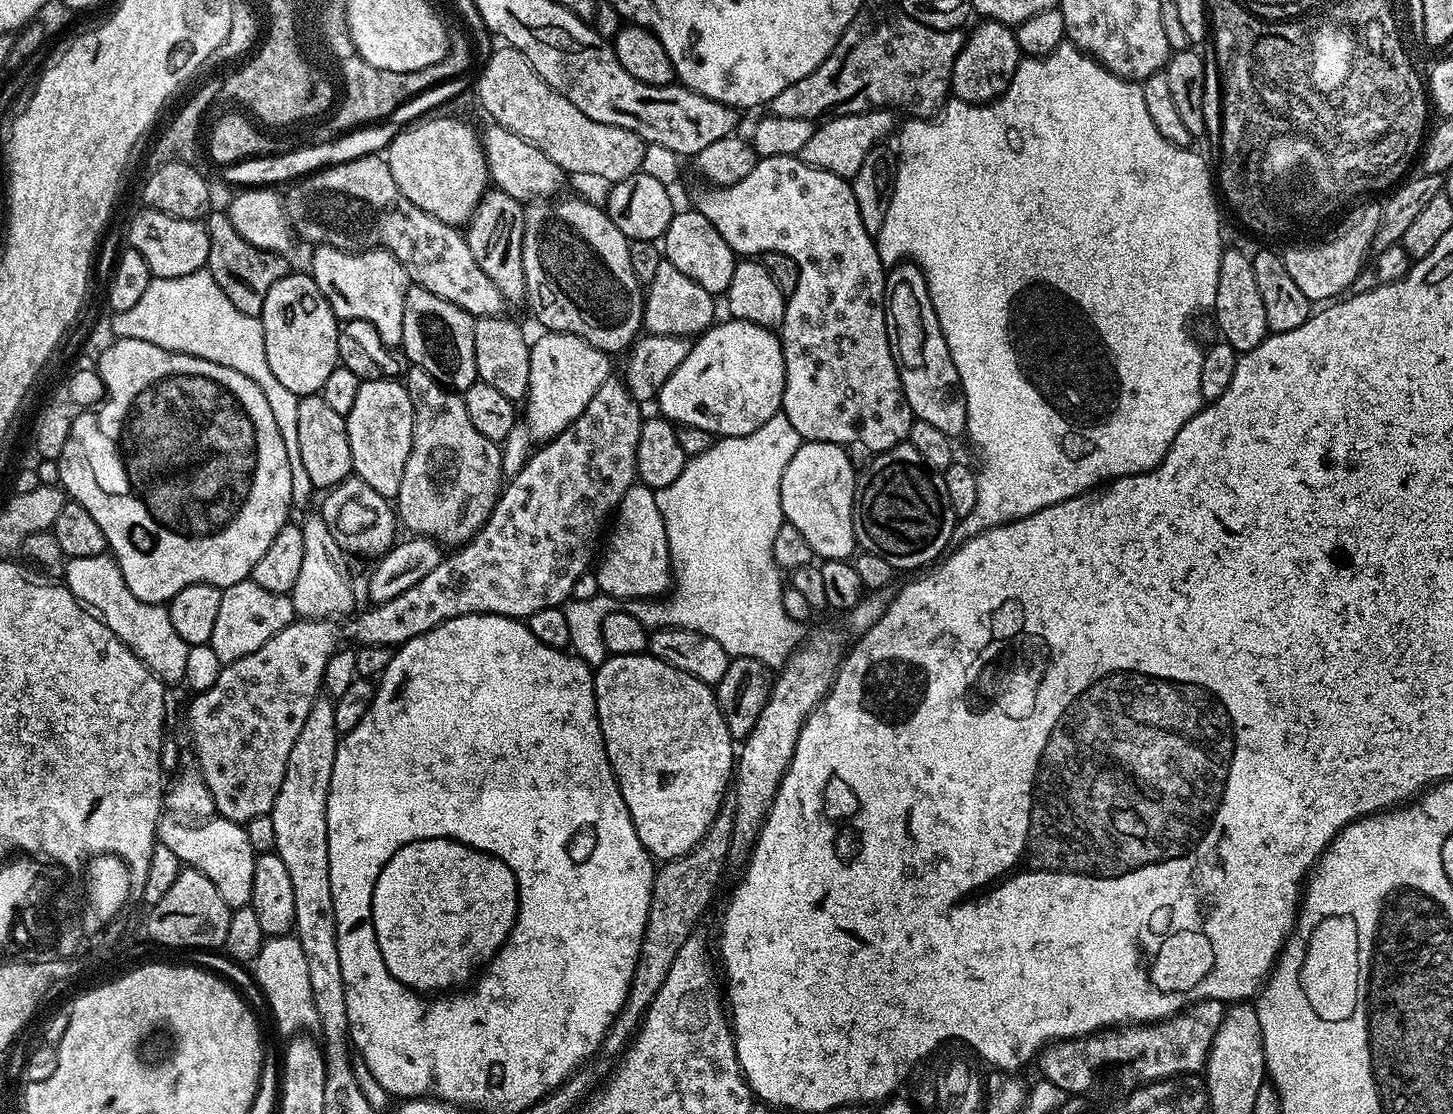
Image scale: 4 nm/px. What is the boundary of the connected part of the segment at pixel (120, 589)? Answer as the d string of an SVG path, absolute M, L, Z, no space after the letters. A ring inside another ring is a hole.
M111 555L71 558L67 561L63 579L77 600L99 616L103 624L148 667L148 671L159 678L161 684L171 686L185 683L190 645L178 638L178 630L174 630L174 625L170 623L170 614L165 605L134 598L134 590L126 586L126 578L122 578L122 570Z

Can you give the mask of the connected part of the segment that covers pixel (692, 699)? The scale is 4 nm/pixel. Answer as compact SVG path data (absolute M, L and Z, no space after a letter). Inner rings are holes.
M651 654L609 655L604 663L595 669L594 675L596 678L596 713L604 735L606 754L610 758L612 773L616 775L620 793L626 802L626 810L630 810L634 830L649 856L660 862L678 859L692 851L707 834L707 828L714 822L720 804L723 802L724 793L729 791L730 781L734 776L734 748L732 752L734 741L726 726L724 716L720 713L720 703L716 701L713 685L702 682Z

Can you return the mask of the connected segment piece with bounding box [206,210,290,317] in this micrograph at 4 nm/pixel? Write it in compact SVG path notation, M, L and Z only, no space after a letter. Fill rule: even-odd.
M209 211L206 217L210 238L206 270L214 278L214 282L218 282L222 294L226 294L226 298L230 298L230 302L234 302L234 306L242 310L242 314L259 317L261 310L264 309L266 294L270 294L270 286L290 275L289 257L278 252L262 250L251 244L234 227L227 211L216 211Z

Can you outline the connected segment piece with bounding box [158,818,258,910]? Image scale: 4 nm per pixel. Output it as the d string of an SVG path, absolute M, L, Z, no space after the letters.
M164 818L158 825L158 840L159 843L170 846L174 854L178 854L181 865L208 876L232 910L251 905L254 866L258 853L250 846L245 825L238 824L235 820L210 818L197 826L187 827L174 819Z

